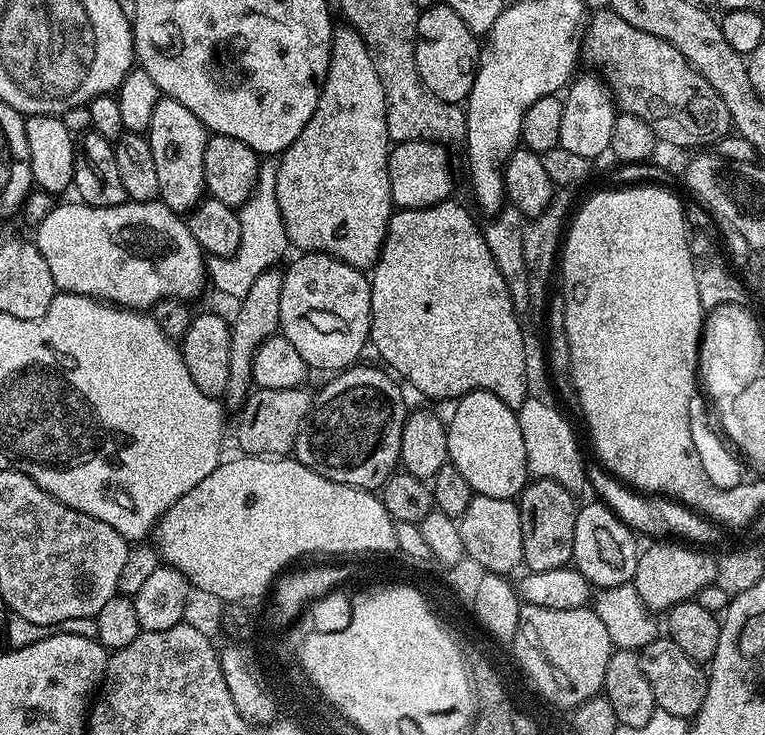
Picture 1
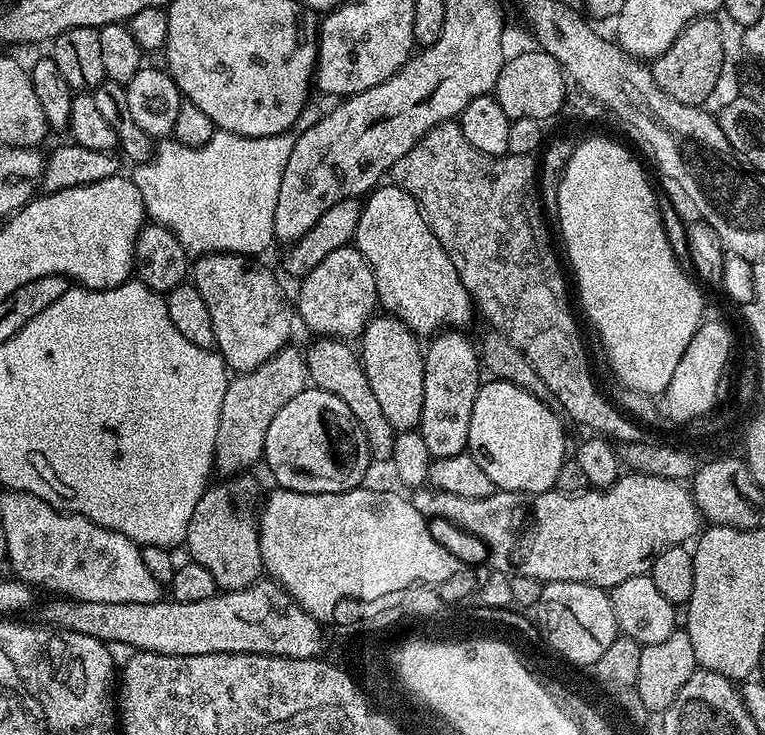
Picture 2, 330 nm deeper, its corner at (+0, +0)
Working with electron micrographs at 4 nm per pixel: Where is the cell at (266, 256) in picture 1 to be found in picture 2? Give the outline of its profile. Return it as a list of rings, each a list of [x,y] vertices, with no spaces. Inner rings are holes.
[[[218,130],[210,142],[197,148],[168,138],[155,149],[152,159],[132,168],[130,178],[134,186],[138,186],[138,194],[142,194],[147,219],[170,229],[193,257],[226,252],[256,258],[259,252],[274,244],[274,206],[278,206],[278,186],[282,186],[282,174],[295,141],[296,136],[291,131],[277,136],[239,136]]]

